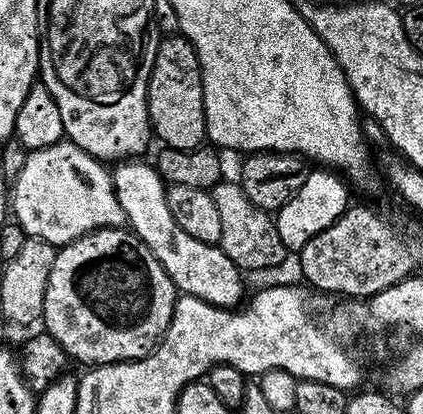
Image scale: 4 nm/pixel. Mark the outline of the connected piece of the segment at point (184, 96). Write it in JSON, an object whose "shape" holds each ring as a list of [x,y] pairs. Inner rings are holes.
{"shape":[[[169,34],[156,41],[153,73],[147,86],[146,104],[152,135],[166,148],[191,150],[206,143],[205,95],[201,63],[192,42],[180,34]]]}

